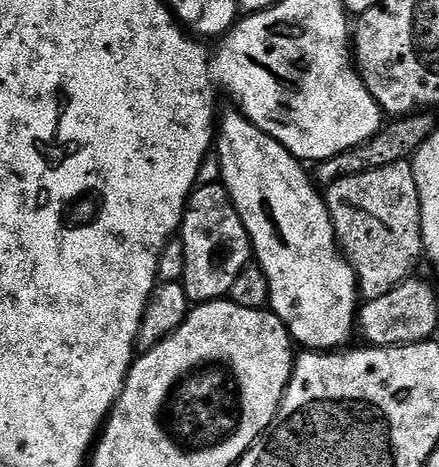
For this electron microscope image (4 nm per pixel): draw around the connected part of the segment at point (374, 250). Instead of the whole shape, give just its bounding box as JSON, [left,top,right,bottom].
[324,160,423,300]

